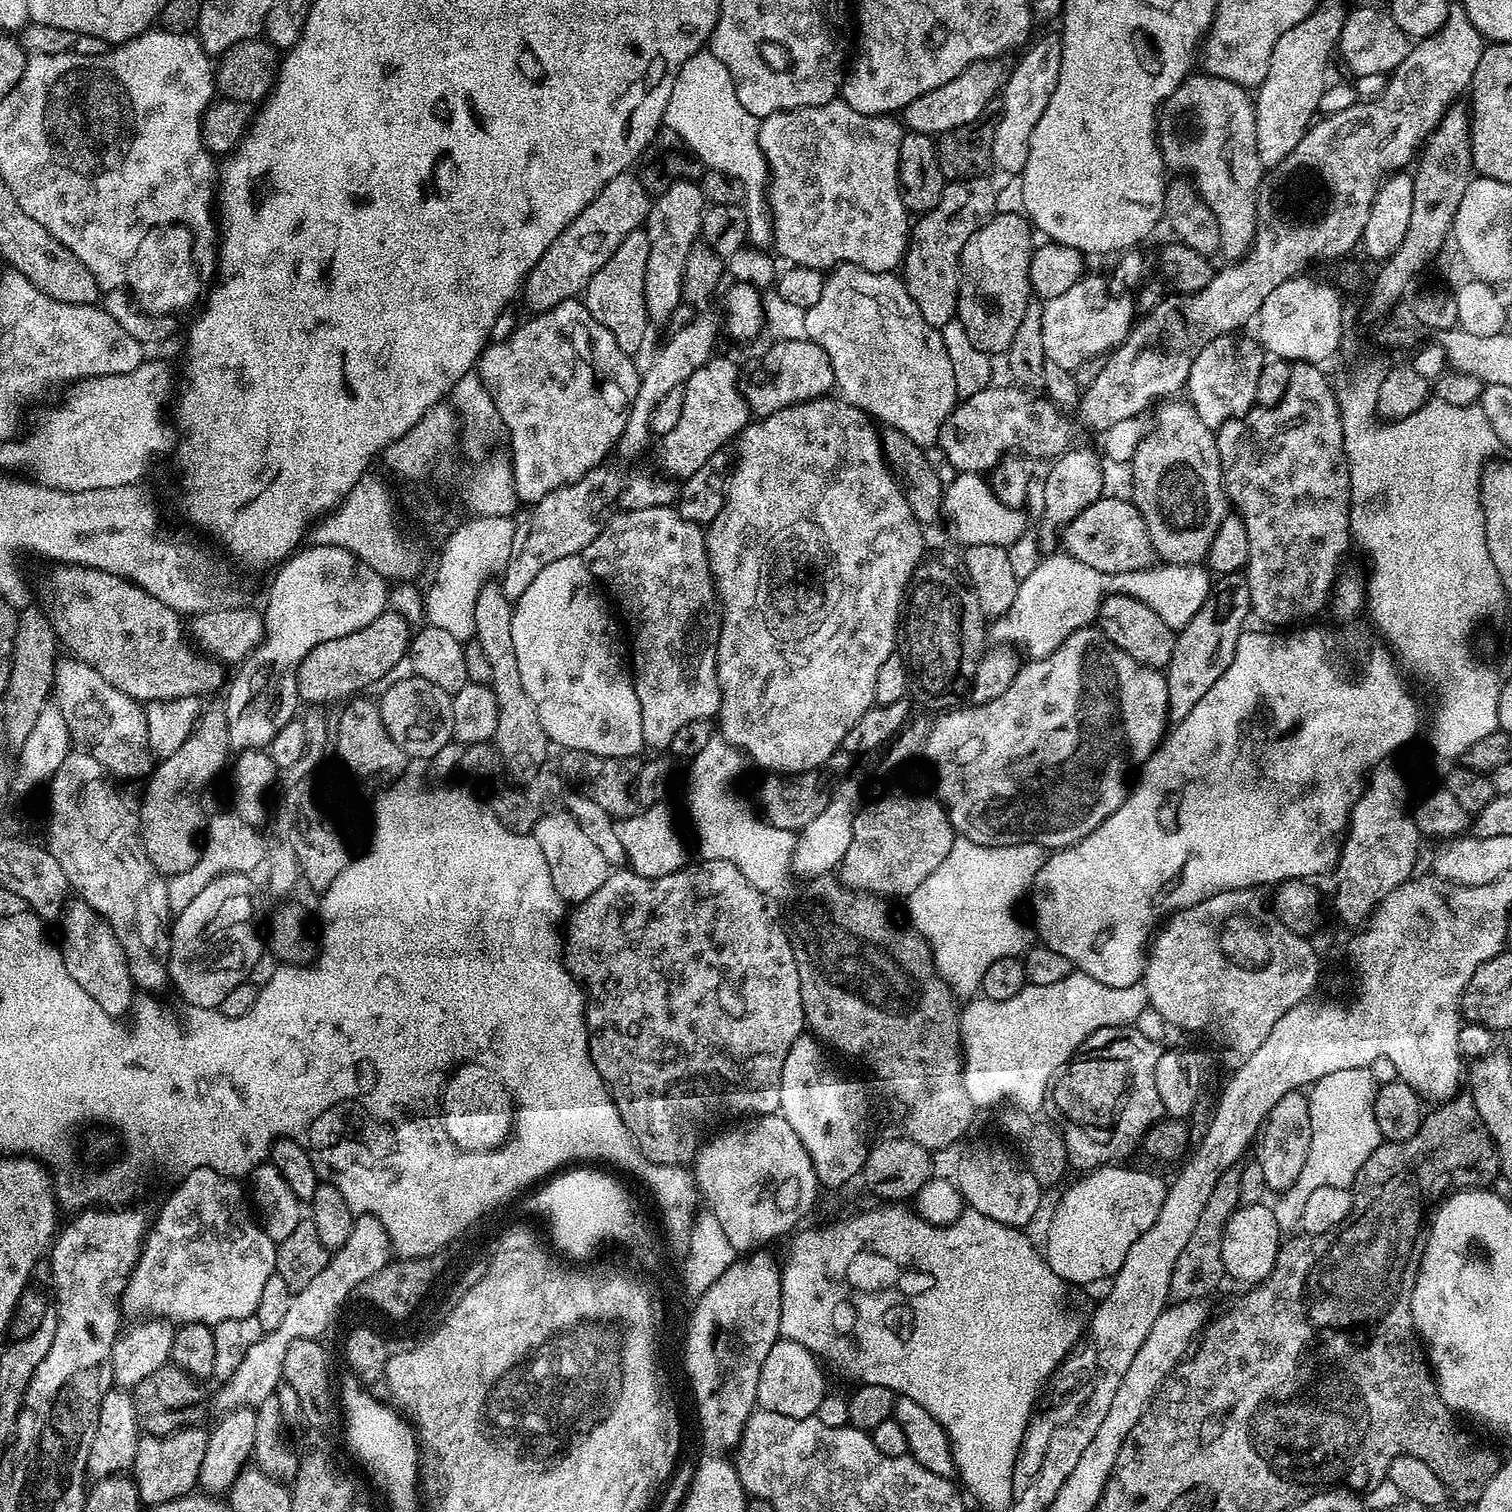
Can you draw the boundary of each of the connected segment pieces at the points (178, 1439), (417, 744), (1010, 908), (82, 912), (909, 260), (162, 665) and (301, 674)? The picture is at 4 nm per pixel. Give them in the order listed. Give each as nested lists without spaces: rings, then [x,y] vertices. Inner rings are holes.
[[[185,1426],[165,1436],[141,1435],[136,1444],[136,1457],[130,1469],[141,1505],[170,1502],[188,1495],[199,1485],[199,1467],[205,1457],[209,1433],[200,1428]]]
[[[415,674],[407,675],[401,680],[393,679],[393,684],[378,696],[382,726],[386,726],[390,738],[400,747],[405,757],[428,760],[438,754],[442,746],[453,743],[452,696],[438,690],[434,682],[426,682],[426,678]]]
[[[960,838],[952,845],[950,854],[946,854],[942,866],[938,866],[938,870],[934,870],[934,874],[930,874],[930,878],[918,886],[918,890],[906,897],[908,916],[912,919],[911,927],[932,947],[932,961],[936,964],[936,971],[953,992],[979,993],[982,974],[986,974],[986,970],[990,970],[998,958],[1019,957],[1029,947],[1028,932],[1023,922],[1016,917],[1016,903],[1023,896],[1025,899],[1045,859],[1045,849],[1039,844],[991,848]]]
[[[79,898],[73,899],[65,907],[59,924],[61,940],[60,944],[58,940],[58,951],[70,978],[74,978],[74,982],[78,982],[78,986],[82,986],[82,990],[94,998],[105,1015],[111,1018],[127,1017],[134,1004],[134,985],[126,954],[110,926],[85,900]]]
[[[988,180],[949,183],[935,208],[915,221],[902,261],[902,279],[910,298],[922,310],[930,326],[941,329],[956,316],[956,296],[960,293],[960,252],[967,240],[993,215],[997,189]]]
[[[81,564],[53,568],[56,569],[48,576],[46,613],[59,643],[65,649],[68,647],[67,651],[77,660],[93,667],[115,689],[139,702],[149,702],[188,696],[205,698],[211,692],[216,692],[219,688],[221,691],[225,687],[225,665],[193,647],[186,635],[185,621],[179,612],[170,610],[166,602],[158,602],[158,598],[154,598],[131,580],[115,576],[113,572],[87,568]]]
[[[385,610],[381,616],[374,618],[374,622],[370,622],[370,626],[362,626],[362,630],[354,634],[330,638],[314,646],[314,650],[310,650],[306,658],[302,658],[296,671],[296,685],[301,701],[305,705],[312,703],[310,704],[312,706],[320,706],[316,704],[322,704],[326,700],[344,702],[363,693],[360,692],[363,688],[378,683],[383,676],[391,677],[393,675],[391,672],[399,666],[400,660],[402,664],[408,655],[410,643],[408,628],[409,621],[399,612]]]

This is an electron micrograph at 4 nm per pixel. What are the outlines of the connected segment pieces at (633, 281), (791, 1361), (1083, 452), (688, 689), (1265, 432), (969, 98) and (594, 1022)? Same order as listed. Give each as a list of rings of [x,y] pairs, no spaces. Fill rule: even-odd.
[[[637,230],[622,238],[622,246],[610,254],[610,258],[597,270],[582,293],[582,303],[593,320],[614,336],[614,342],[623,352],[635,353],[644,338],[644,283],[646,282],[646,258],[650,244],[647,231]]]
[[[777,1340],[770,1354],[766,1354],[766,1362],[762,1362],[762,1374],[758,1374],[757,1405],[774,1414],[786,1414],[786,1418],[815,1416],[818,1402],[826,1395],[824,1372],[820,1367],[821,1361],[806,1346],[798,1346],[793,1340]]]
[[[1075,448],[1055,457],[1051,461],[1052,468],[1049,467],[1045,474],[1045,512],[1038,524],[1040,547],[1044,550],[1055,549],[1058,533],[1064,525],[1082,514],[1104,492],[1104,472],[1097,454],[1088,448]]]
[[[636,506],[633,512],[620,512],[612,517],[609,515],[596,537],[585,546],[582,559],[606,592],[608,587],[607,595],[616,599],[622,620],[624,615],[623,623],[630,637],[630,671],[636,682],[638,702],[642,706],[645,745],[649,749],[667,750],[674,733],[686,726],[686,722],[712,720],[719,713],[716,647],[720,637],[720,613],[716,586],[712,572],[708,569],[705,529],[695,520],[681,516],[675,507],[640,507],[644,506]]]
[[[1296,362],[1292,364],[1292,373],[1290,374],[1290,382],[1288,383],[1288,389],[1284,392],[1284,397],[1280,400],[1279,404],[1274,408],[1267,409],[1264,421],[1260,424],[1260,429],[1257,430],[1256,436],[1239,436],[1238,433],[1232,429],[1232,426],[1225,426],[1216,432],[1216,445],[1218,446],[1218,454],[1220,455],[1220,465],[1222,466],[1222,474],[1224,475],[1224,490],[1228,494],[1228,498],[1231,507],[1235,509],[1238,515],[1242,518],[1242,522],[1246,526],[1246,538],[1248,539],[1248,551],[1246,553],[1246,600],[1250,605],[1250,612],[1253,617],[1257,616],[1261,620],[1261,625],[1264,626],[1280,626],[1276,624],[1292,624],[1288,626],[1296,626],[1299,620],[1308,620],[1311,616],[1316,616],[1319,614],[1323,608],[1327,609],[1329,607],[1332,598],[1332,589],[1336,587],[1336,582],[1338,579],[1338,573],[1341,571],[1340,559],[1348,552],[1348,544],[1350,548],[1350,529],[1348,526],[1348,510],[1352,503],[1352,491],[1350,490],[1350,478],[1348,477],[1348,457],[1344,455],[1344,431],[1342,430],[1342,418],[1340,417],[1340,403],[1336,401],[1336,388],[1334,384],[1324,377],[1323,367],[1320,364],[1306,364],[1303,362]]]
[[[976,62],[965,67],[956,77],[945,79],[935,86],[929,87],[917,100],[912,101],[903,109],[903,123],[909,124],[912,132],[925,134],[952,134],[963,124],[972,124],[984,112],[984,107],[992,100],[992,95],[999,93],[1002,88],[1000,68],[996,62]],[[961,75],[961,76],[960,76]]]
[[[704,860],[702,866],[704,868],[686,866],[679,874],[656,877],[653,880],[635,874],[627,874],[628,876],[622,877],[621,880],[616,877],[616,874],[609,875],[608,879],[602,882],[602,886],[598,886],[598,890],[594,890],[594,894],[590,894],[590,898],[586,898],[581,904],[575,905],[571,909],[572,917],[568,920],[568,932],[566,928],[566,939],[564,940],[564,962],[567,964],[568,971],[571,972],[573,978],[582,985],[586,997],[584,1021],[588,1027],[590,1058],[594,1062],[598,1074],[604,1079],[604,1084],[608,1087],[608,1092],[612,1095],[612,1100],[618,1106],[618,1114],[622,1114],[626,1126],[632,1131],[633,1136],[636,1137],[640,1149],[644,1152],[644,1156],[647,1160],[653,1160],[656,1164],[691,1165],[696,1159],[696,1152],[699,1151],[701,1143],[705,1139],[704,1131],[707,1130],[708,1123],[711,1120],[718,1119],[719,1116],[755,1118],[757,1116],[770,1116],[779,1113],[780,1103],[782,1102],[782,1066],[786,1066],[786,1054],[790,1054],[790,1048],[794,1046],[794,1042],[802,1035],[806,1028],[804,1007],[802,1006],[802,986],[798,982],[798,962],[794,958],[794,950],[788,937],[788,929],[785,921],[782,919],[782,912],[780,916],[775,902],[772,901],[773,897],[769,893],[755,888],[750,882],[750,878],[746,878],[746,874],[742,874],[742,870],[738,870],[738,866],[734,866],[730,862]]]

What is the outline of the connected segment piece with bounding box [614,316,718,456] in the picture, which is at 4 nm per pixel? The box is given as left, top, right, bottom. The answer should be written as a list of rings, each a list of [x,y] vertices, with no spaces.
[[[696,316],[689,324],[684,324],[660,349],[656,357],[648,364],[648,369],[643,369],[640,385],[636,396],[632,400],[632,407],[628,409],[626,426],[622,430],[619,440],[614,445],[614,452],[620,456],[640,456],[650,437],[649,424],[651,414],[663,396],[670,390],[680,388],[694,374],[696,368],[701,368],[713,355],[712,347],[716,344],[716,328],[718,332],[718,320],[710,316]]]

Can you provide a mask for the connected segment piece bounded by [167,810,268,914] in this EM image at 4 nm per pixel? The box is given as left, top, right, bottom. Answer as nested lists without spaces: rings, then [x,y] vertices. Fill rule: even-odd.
[[[234,810],[212,815],[205,825],[205,840],[201,847],[198,862],[190,870],[174,875],[167,879],[167,898],[170,901],[171,913],[186,909],[194,898],[216,877],[225,873],[242,873],[251,875],[255,869],[267,861],[268,844],[259,834],[260,830],[252,824],[246,823],[240,814]]]

